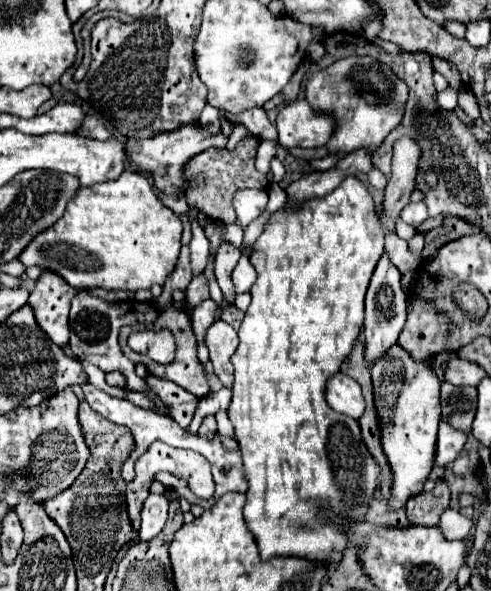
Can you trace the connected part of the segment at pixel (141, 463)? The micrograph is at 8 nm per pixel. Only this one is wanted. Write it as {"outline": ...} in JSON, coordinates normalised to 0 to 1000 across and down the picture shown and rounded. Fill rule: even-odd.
{"outline":[[[328,746],[314,748],[303,760],[279,777],[275,783],[277,810],[261,817],[257,824],[257,854],[261,854],[261,871],[269,882],[269,892],[281,898],[285,895],[285,865],[289,854],[301,841],[301,824],[314,814],[314,800],[336,797],[358,807],[375,807],[383,816],[385,827],[411,844],[428,844],[436,838],[436,814],[432,814],[430,787],[418,773],[391,761],[358,760]]]}

